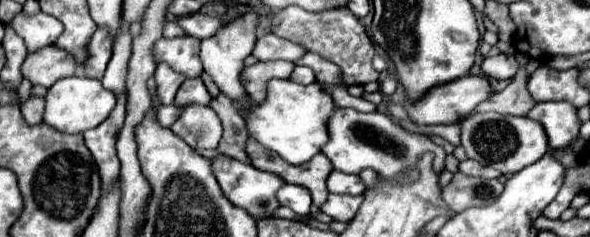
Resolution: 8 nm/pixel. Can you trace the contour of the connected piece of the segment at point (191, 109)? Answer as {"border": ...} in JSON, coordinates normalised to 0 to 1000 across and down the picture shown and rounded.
{"border":[[[322,439],[308,456],[302,506],[288,532],[325,624],[369,624],[376,582],[376,523],[356,447]]]}

